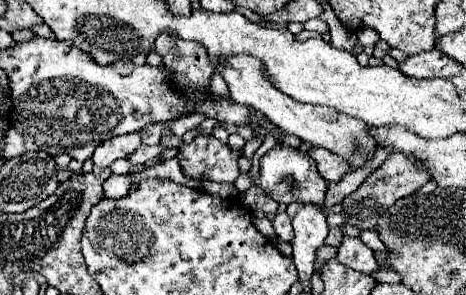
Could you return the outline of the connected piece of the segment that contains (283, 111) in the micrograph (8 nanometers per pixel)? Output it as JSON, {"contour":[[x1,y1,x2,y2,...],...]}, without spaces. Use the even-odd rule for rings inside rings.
{"contour":[[249,55,229,57,229,65,225,65,225,73,221,73,221,77,229,85,229,93,231,93,233,101,249,105,255,111,261,111,283,133,297,135,301,141,309,141,315,147,325,147,345,159,349,159,353,169,357,169,365,161,373,159,373,155,377,151,377,143,367,133,365,121,353,119,349,115,343,115,343,113,323,107,323,105,307,105,307,103,299,103,299,101,287,97,273,85,273,81,269,81,269,77,265,77,265,69,261,69,261,61,257,61,257,57,249,57]]}

